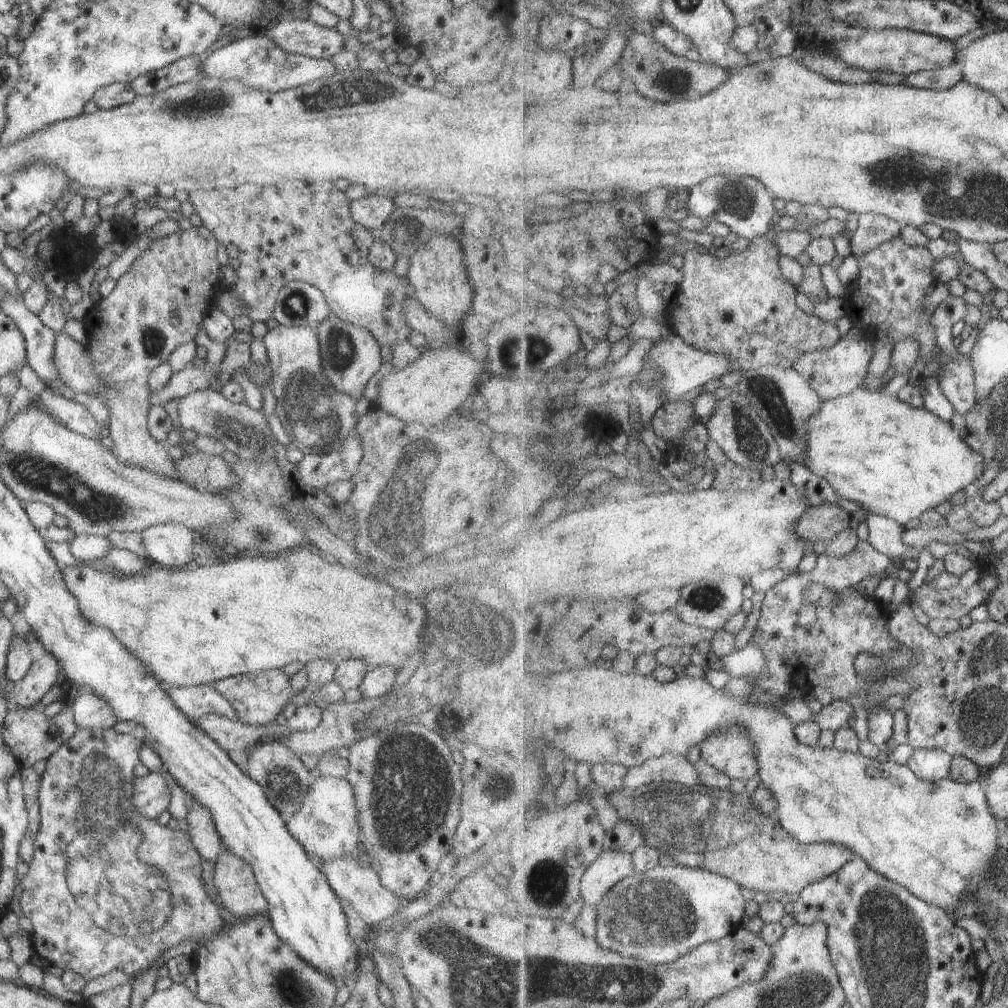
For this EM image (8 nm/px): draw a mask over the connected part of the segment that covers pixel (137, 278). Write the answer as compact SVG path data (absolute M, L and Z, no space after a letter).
M203 225L159 238L134 260L126 274L116 282L114 291L98 302L98 308L102 312L101 325L88 328L88 332L94 332L95 335L91 336L91 344L88 344L87 350L93 361L94 371L103 382L103 390L93 396L104 398L106 406L111 410L109 428L113 443L112 455L122 465L133 465L169 480L180 481L173 460L168 455L168 445L155 440L148 433L147 415L152 404L149 402L147 381L152 370L168 362L176 348L194 342L209 310L214 308L221 293L228 290L219 278L217 245L215 236Z

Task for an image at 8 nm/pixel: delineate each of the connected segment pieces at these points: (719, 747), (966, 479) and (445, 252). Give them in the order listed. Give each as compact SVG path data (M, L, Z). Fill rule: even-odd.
M739 727L725 729L720 736L710 738L710 742L704 744L702 758L706 758L711 766L718 768L732 779L747 782L759 776L760 764L757 758L757 748L749 733Z
M861 387L859 390L846 394L836 399L826 399L823 408L818 415L815 415L808 424L809 431L809 459L806 466L818 476L828 480L834 489L844 498L856 502L865 509L868 514L875 513L885 515L887 518L896 520L906 528L910 529L910 524L915 519L922 519L923 514L933 510L944 501L949 501L952 494L958 490L966 490L970 484L978 481L985 474L985 459L961 438L960 432L954 428L951 422L945 422L934 412L929 412L926 408L915 408L903 402L898 395L888 394L884 390L872 390Z
M435 235L409 258L411 264L406 280L414 288L415 298L429 316L438 318L448 326L460 324L472 302L472 288L468 284L465 264L460 258L462 256L460 248L460 242Z

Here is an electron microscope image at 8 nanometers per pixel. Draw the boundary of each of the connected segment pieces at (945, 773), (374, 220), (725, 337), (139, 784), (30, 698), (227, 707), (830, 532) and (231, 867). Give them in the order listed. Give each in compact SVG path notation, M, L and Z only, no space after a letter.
M916 749L909 766L925 780L940 781L951 777L955 758L941 749Z
M367 194L360 200L349 202L352 219L368 231L377 233L396 206L392 199L376 194Z
M766 236L759 237L751 242L751 246L745 252L739 252L733 250L731 255L724 259L717 259L712 256L703 256L700 249L690 249L686 255L685 265L682 270L685 274L685 280L678 293L667 304L667 320L673 324L677 334L686 338L687 342L702 351L708 351L710 353L717 353L718 355L725 355L731 359L731 371L750 371L754 368L764 367L767 365L783 365L786 367L795 367L796 362L808 352L815 352L816 350L833 348L842 338L840 336L840 330L835 324L828 323L820 318L812 318L812 315L806 314L800 306L798 306L798 290L790 284L790 281L784 277L783 266L781 265L781 257L783 252L779 248L774 238L768 238Z
M161 774L135 778L133 792L133 806L148 819L157 820L169 808L171 786Z
M50 654L34 660L24 678L10 686L8 696L11 702L22 709L40 705L47 693L57 685L58 664Z
M160 682L160 688L164 690L176 707L184 712L184 715L196 723L200 718L209 715L217 715L238 720L236 710L232 704L223 698L211 685L197 685L194 687L178 687L170 683Z
M830 504L810 507L800 518L795 532L804 540L830 542L852 526L852 515L844 508Z
M222 848L214 864L214 885L218 900L232 916L242 919L266 915L268 904L258 889L252 870L241 859Z

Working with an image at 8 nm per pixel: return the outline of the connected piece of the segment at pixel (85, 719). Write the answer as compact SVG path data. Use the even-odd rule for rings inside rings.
M85 687L78 688L70 708L73 720L80 729L110 729L117 722L108 704Z

